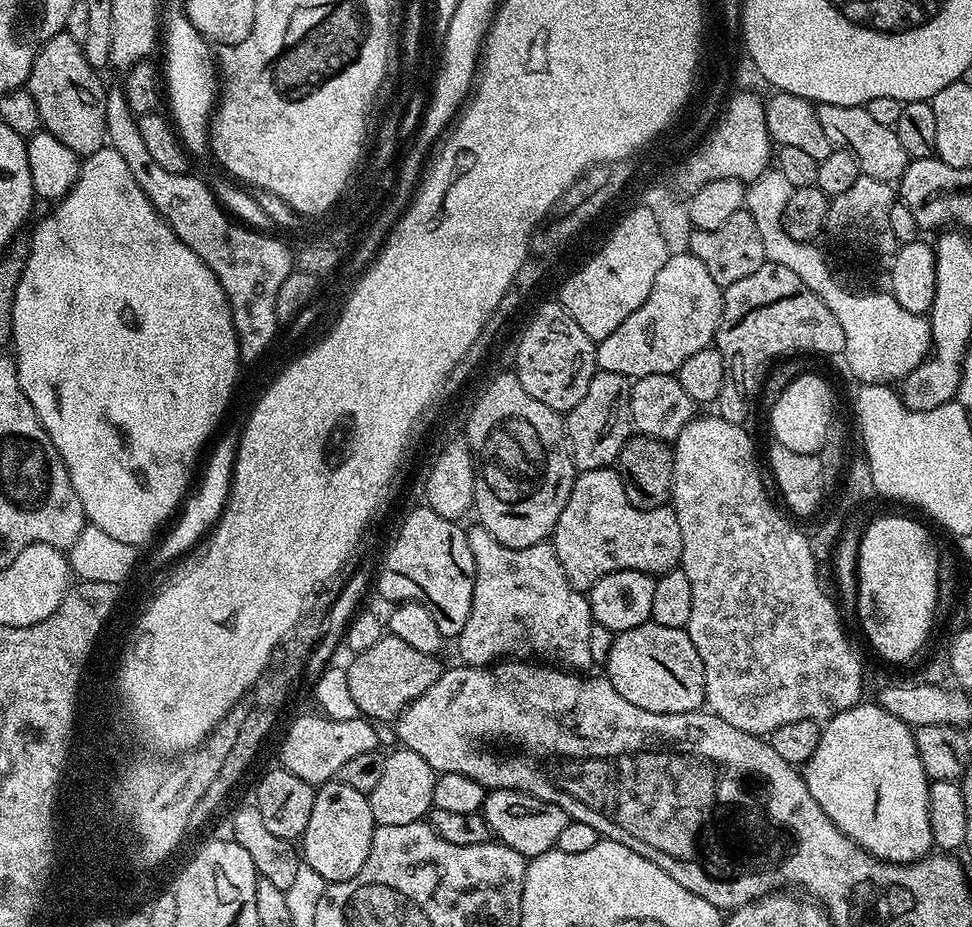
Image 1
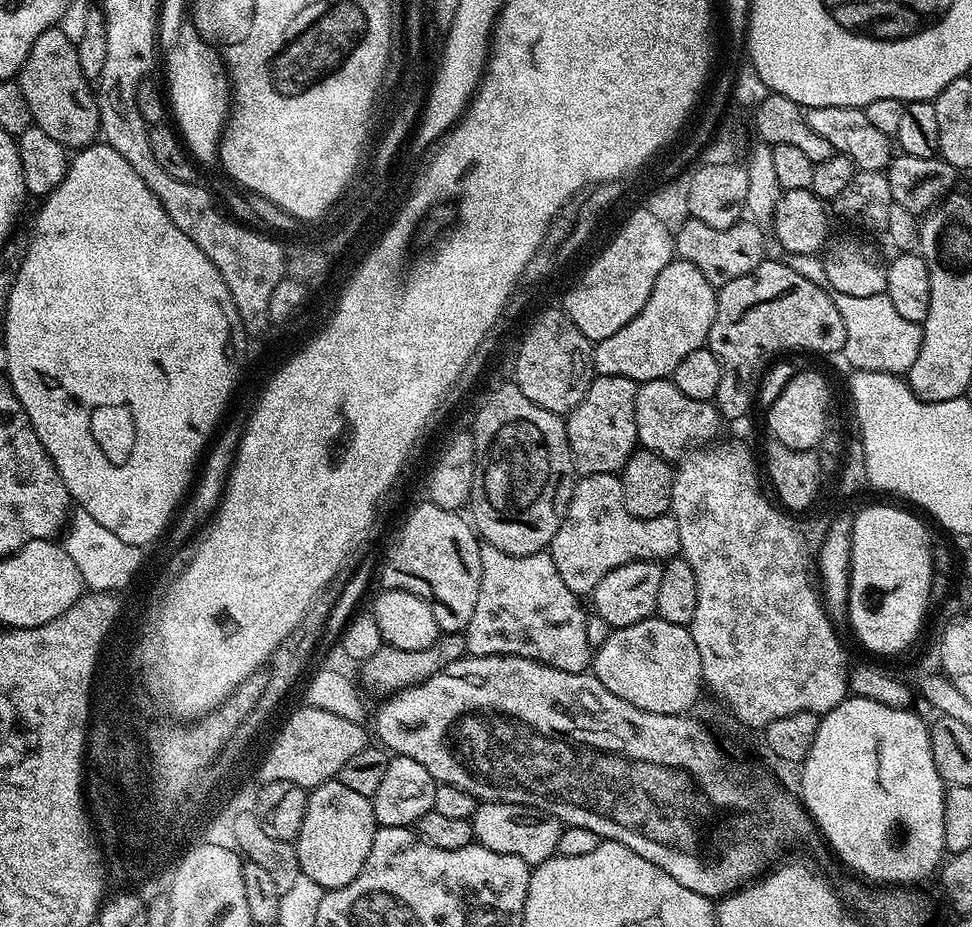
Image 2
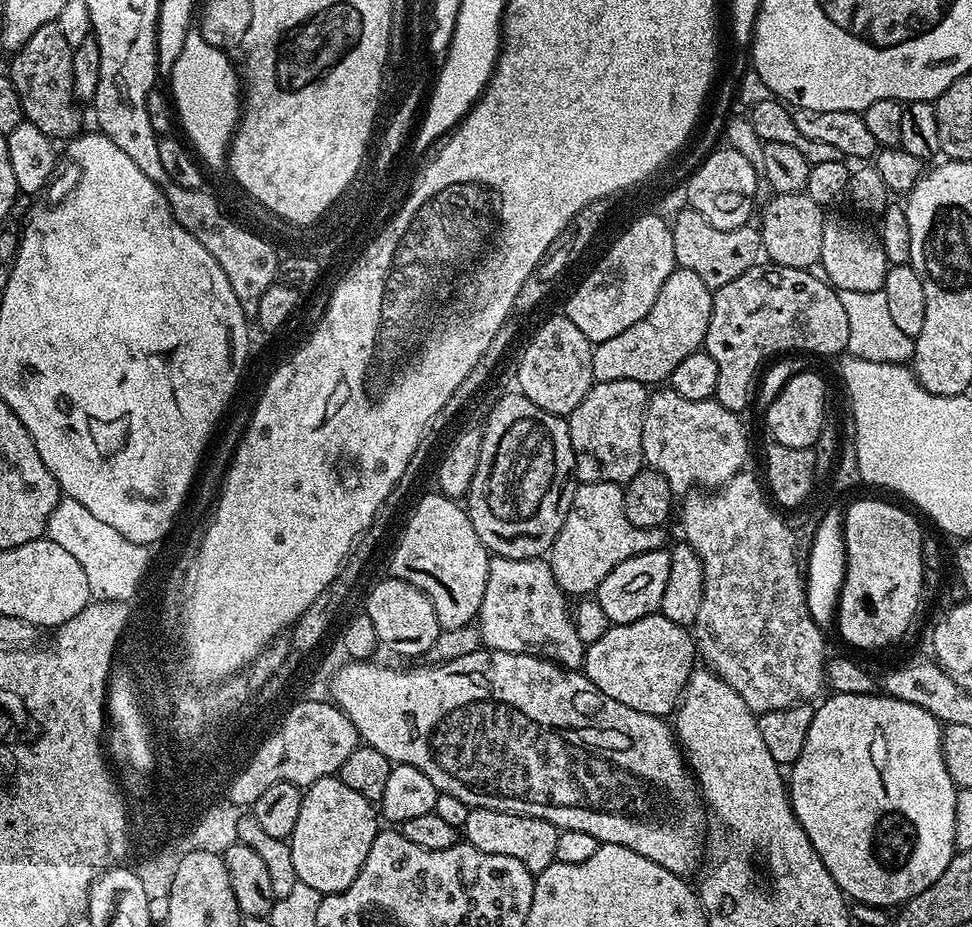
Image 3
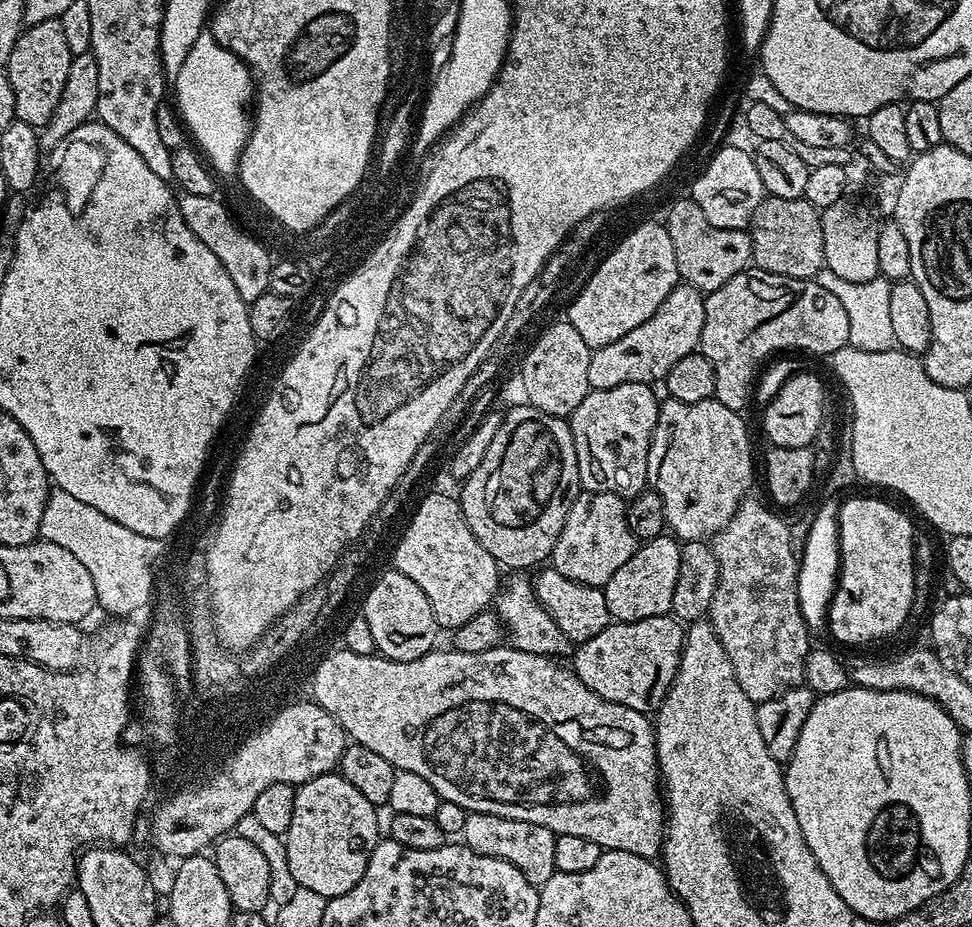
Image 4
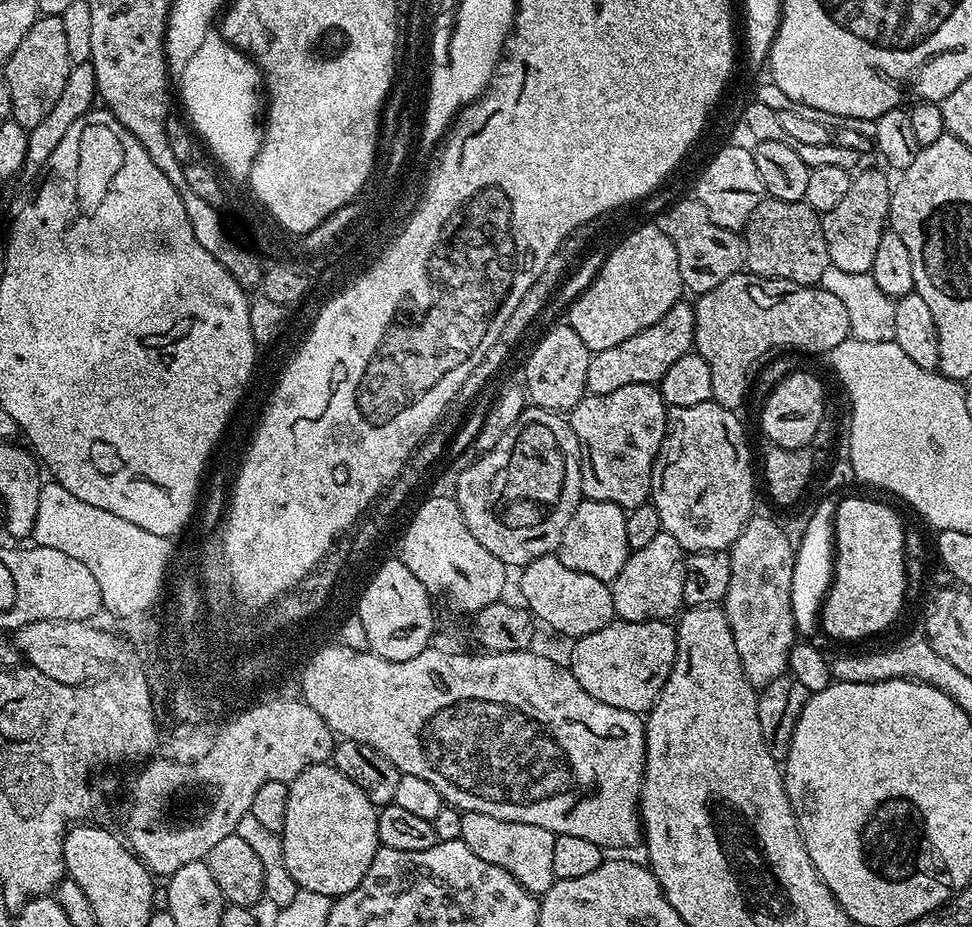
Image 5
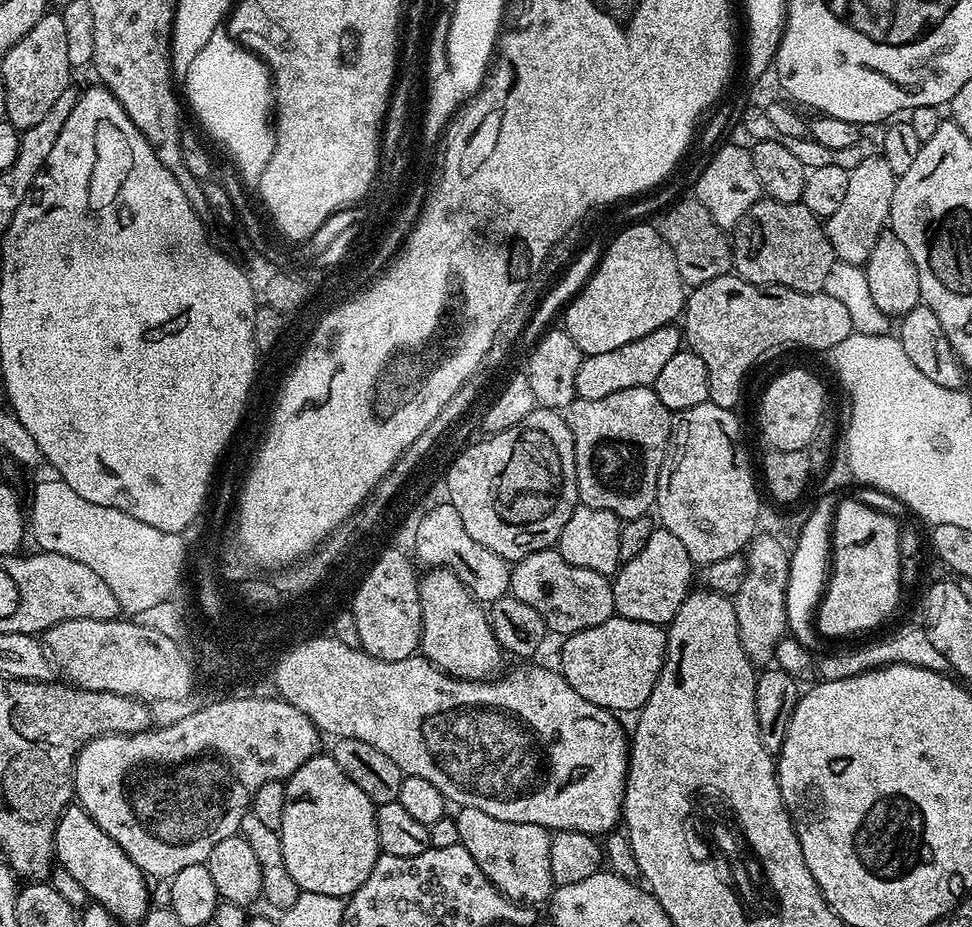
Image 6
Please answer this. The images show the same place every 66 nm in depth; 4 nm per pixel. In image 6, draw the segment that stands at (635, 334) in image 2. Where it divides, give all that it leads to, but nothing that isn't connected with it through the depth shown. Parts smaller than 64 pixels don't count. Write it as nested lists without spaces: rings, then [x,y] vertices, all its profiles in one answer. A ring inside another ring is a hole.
[[[670,323],[646,334],[646,338],[638,338],[634,342],[626,342],[626,346],[618,346],[618,350],[606,350],[606,354],[584,356],[578,366],[576,395],[581,400],[593,400],[606,398],[606,394],[614,394],[618,390],[655,385],[658,373],[666,367],[668,359],[674,358],[674,354],[681,350],[681,329],[675,323]]]

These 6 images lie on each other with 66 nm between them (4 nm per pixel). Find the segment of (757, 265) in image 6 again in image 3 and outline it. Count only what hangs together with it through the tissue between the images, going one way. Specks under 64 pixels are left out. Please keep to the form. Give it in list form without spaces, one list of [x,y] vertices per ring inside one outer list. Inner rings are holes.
[[[805,192],[769,195],[768,205],[760,216],[758,231],[763,255],[771,263],[791,268],[815,269],[822,254],[822,230],[826,219],[825,209]]]

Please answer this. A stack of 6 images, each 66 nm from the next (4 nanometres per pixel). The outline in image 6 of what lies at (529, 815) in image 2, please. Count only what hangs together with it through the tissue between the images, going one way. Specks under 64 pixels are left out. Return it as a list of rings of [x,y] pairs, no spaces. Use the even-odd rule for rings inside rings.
[[[460,808],[454,819],[458,826],[459,844],[463,846],[478,862],[478,870],[494,882],[494,886],[503,896],[509,896],[515,904],[525,906],[540,906],[540,903],[551,901],[554,891],[552,875],[550,874],[550,842],[552,832],[547,828],[530,822],[502,822],[498,818],[490,818],[490,814],[482,814],[477,808]]]

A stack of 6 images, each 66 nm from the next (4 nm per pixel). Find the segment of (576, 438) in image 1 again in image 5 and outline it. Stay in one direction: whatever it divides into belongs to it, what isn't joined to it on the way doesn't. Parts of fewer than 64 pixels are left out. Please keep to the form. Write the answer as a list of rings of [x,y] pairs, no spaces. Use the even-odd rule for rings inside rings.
[[[635,384],[634,386],[622,386],[622,390],[614,390],[611,394],[585,395],[584,399],[578,402],[578,406],[572,408],[570,423],[574,434],[578,438],[578,446],[580,447],[580,491],[583,499],[614,502],[619,508],[625,510],[637,508],[639,504],[649,503],[652,494],[652,467],[656,461],[658,450],[664,441],[664,432],[668,429],[668,408],[663,398],[660,397],[659,387],[654,384]]]

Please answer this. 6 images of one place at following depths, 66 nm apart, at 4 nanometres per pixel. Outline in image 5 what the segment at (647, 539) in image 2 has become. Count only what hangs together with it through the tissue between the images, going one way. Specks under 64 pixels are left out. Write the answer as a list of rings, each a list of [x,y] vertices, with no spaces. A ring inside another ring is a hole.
[[[581,499],[570,523],[566,525],[566,534],[562,534],[558,555],[562,566],[570,566],[570,570],[591,574],[599,580],[616,580],[630,555],[626,542],[625,509],[619,508],[614,502]]]

